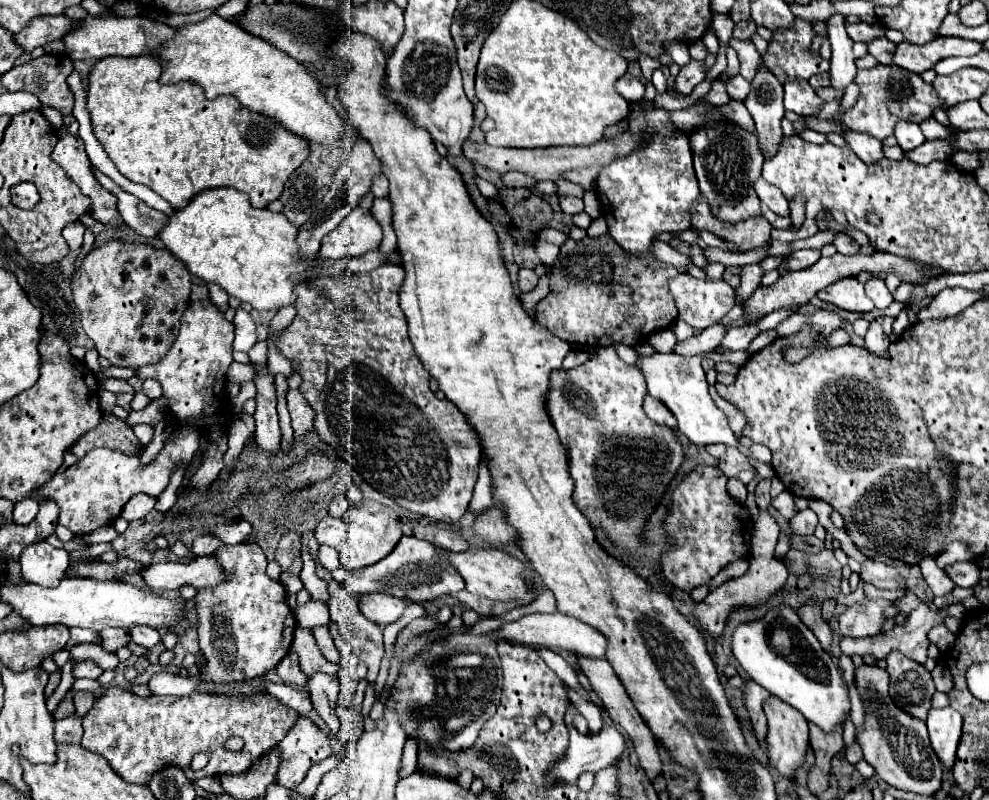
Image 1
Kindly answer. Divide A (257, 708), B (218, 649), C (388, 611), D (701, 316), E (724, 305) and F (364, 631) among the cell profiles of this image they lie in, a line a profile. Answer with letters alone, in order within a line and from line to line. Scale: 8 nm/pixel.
A
B
C
D E
F

